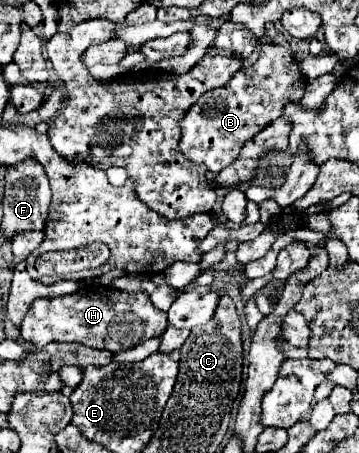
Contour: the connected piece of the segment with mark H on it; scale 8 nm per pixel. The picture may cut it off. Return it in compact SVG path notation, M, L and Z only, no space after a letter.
M87 286L67 296L33 300L23 324L23 342L45 348L49 342L77 342L89 348L119 352L161 336L167 328L167 312L157 310L147 292L123 292L113 286Z

